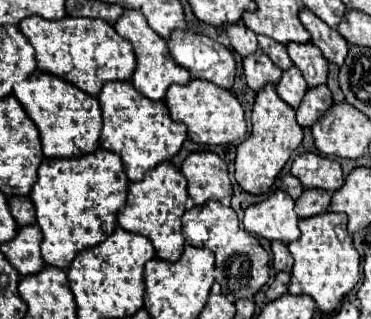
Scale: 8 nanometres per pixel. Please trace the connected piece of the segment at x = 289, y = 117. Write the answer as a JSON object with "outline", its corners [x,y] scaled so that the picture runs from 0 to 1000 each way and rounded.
{"outline":[[[712,266],[685,310],[679,335],[679,417],[636,467],[636,567],[668,605],[717,605],[744,549],[760,536],[792,467],[814,448],[814,398],[792,367],[792,342],[765,323],[739,266]]]}

